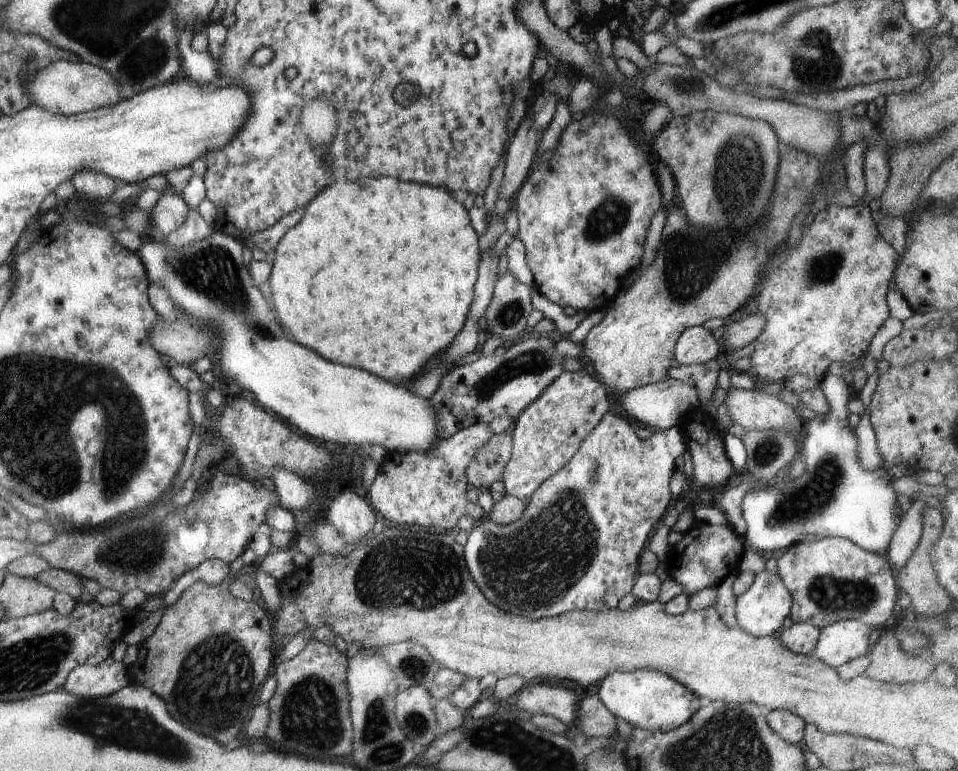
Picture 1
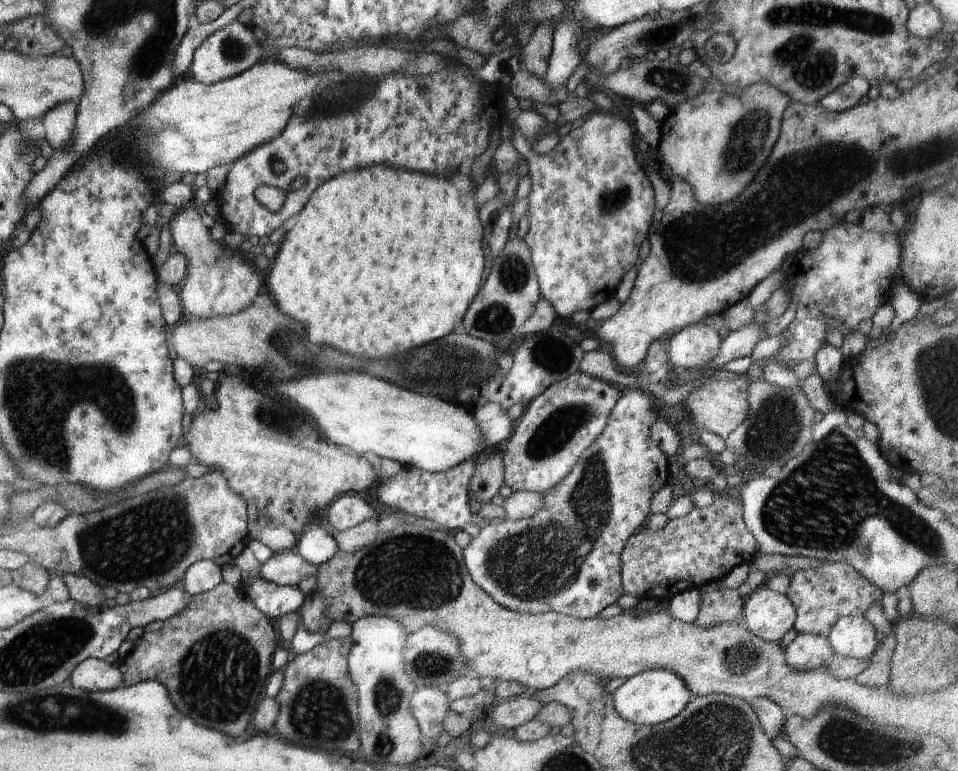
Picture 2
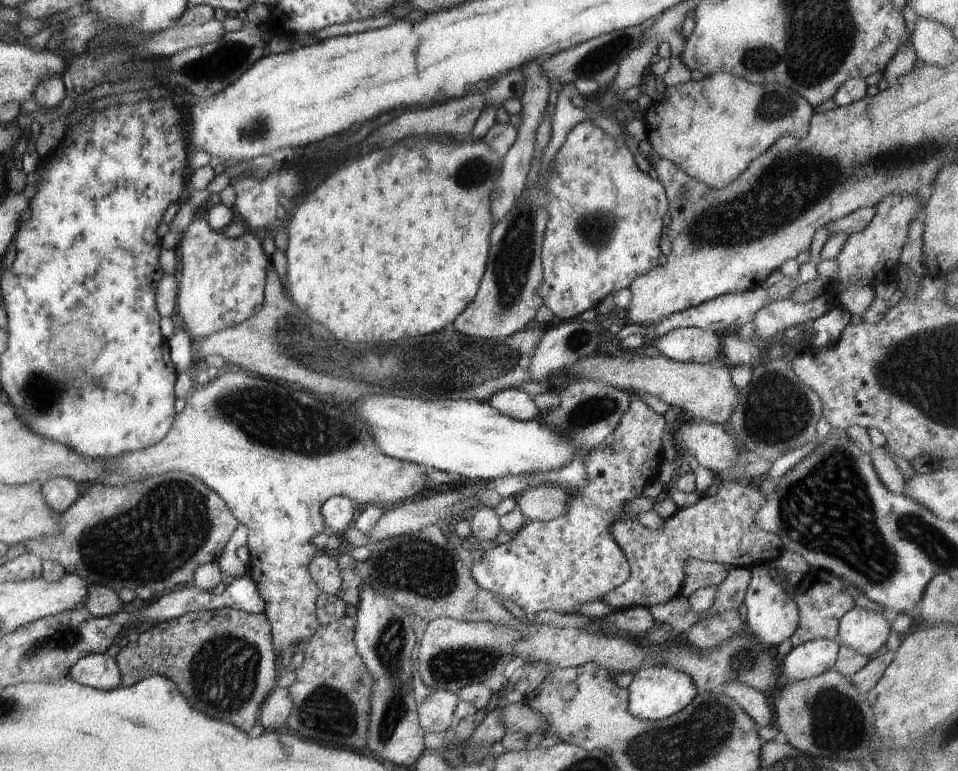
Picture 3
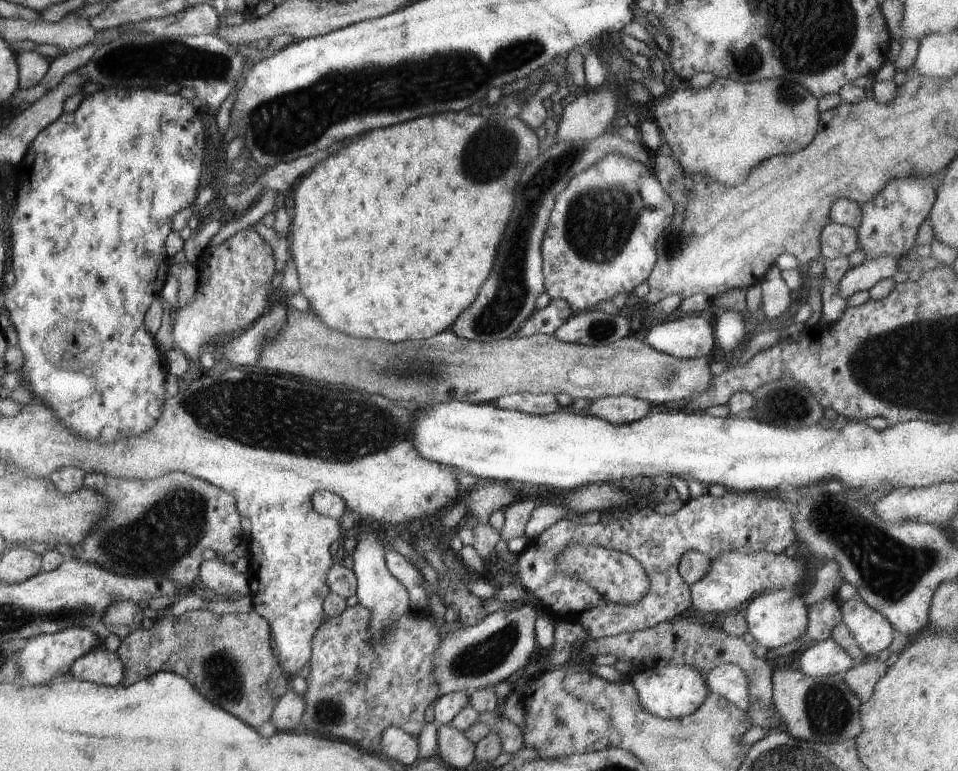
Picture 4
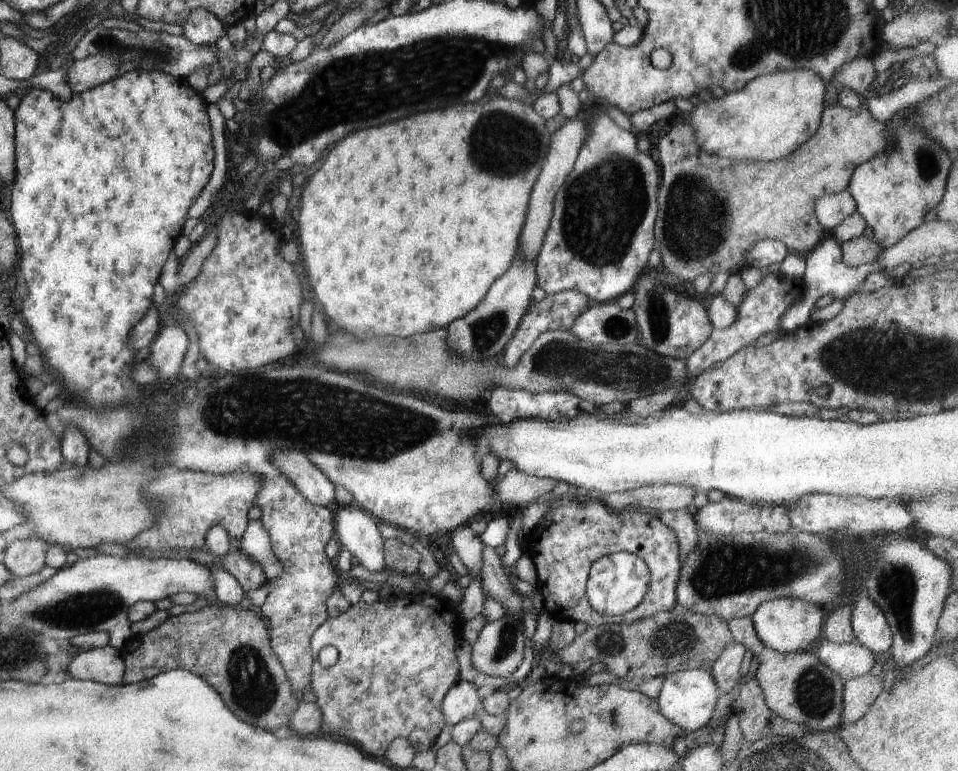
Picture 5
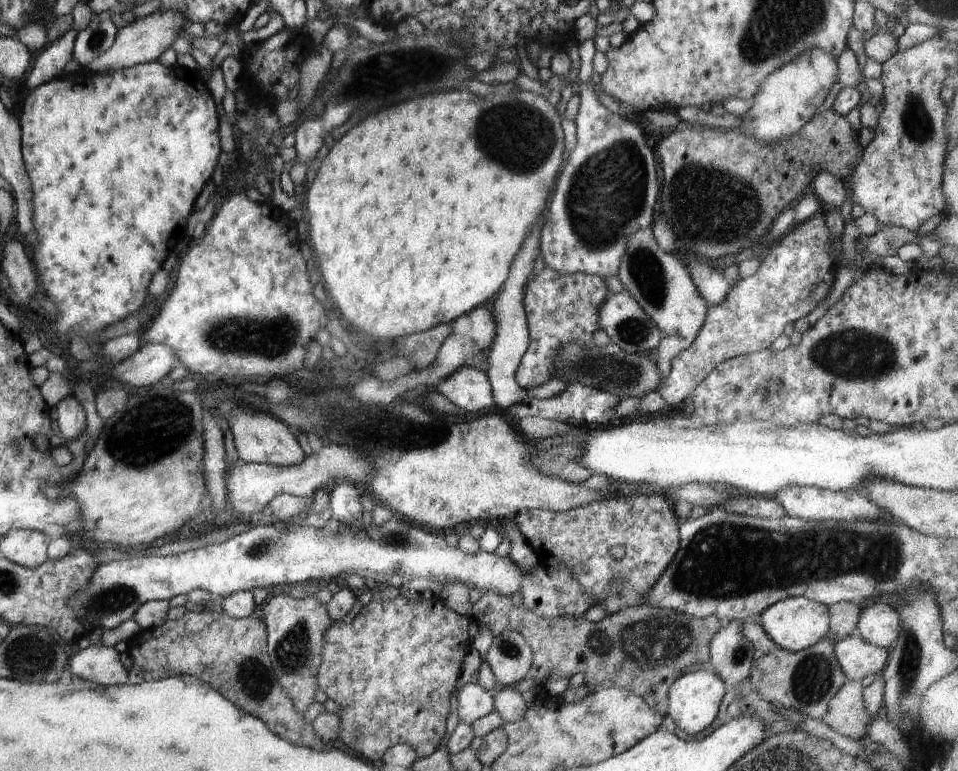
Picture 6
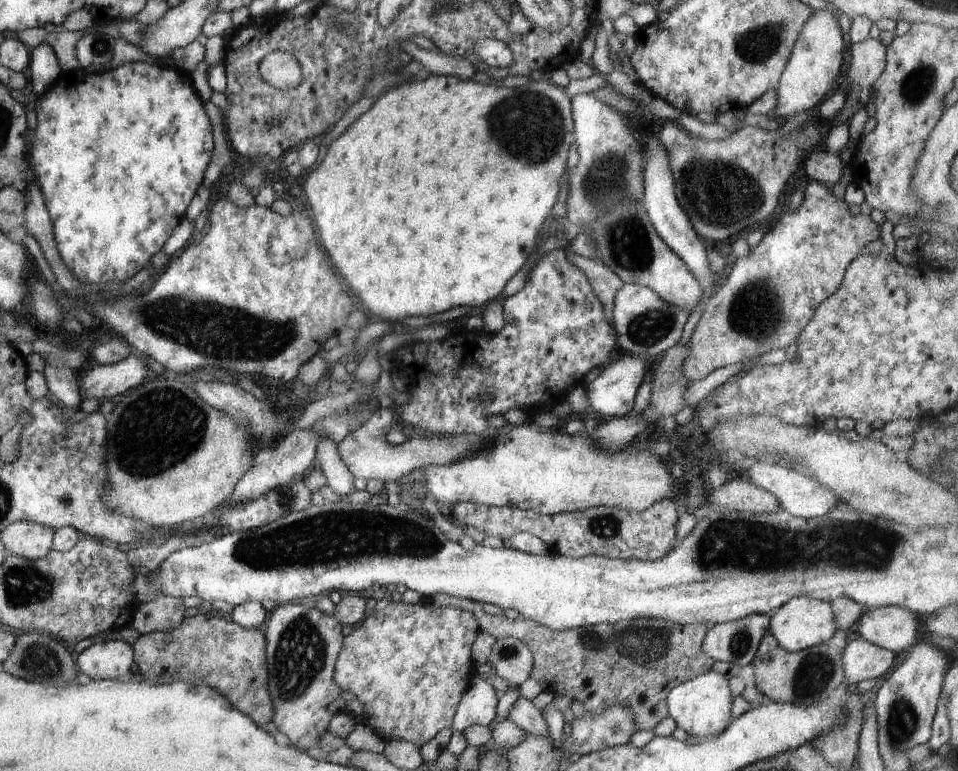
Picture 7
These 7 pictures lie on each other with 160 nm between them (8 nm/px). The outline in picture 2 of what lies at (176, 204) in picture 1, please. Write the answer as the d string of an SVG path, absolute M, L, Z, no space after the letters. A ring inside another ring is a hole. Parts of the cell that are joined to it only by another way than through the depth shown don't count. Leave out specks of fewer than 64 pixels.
M194 205L179 209L168 227L172 231L173 250L180 253L187 264L185 280L178 288L186 320L235 315L254 302L262 288L260 271L244 261L245 251L225 249L223 243L214 240Z

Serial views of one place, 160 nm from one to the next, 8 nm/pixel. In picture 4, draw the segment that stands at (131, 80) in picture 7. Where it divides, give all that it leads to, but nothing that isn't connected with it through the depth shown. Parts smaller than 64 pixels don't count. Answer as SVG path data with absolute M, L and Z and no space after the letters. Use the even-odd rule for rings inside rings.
M106 87L106 90L85 94L76 110L62 114L56 122L51 122L46 128L38 131L34 140L27 146L24 160L15 168L16 208L8 211L5 227L10 233L8 244L9 246L12 244L10 256L12 256L12 270L16 276L16 284L10 290L6 290L4 304L10 324L18 333L18 348L25 358L21 370L24 373L24 385L34 393L37 402L50 407L62 424L73 433L94 439L97 443L116 442L118 439L142 434L156 424L162 414L162 403L169 396L164 388L168 373L165 356L160 354L154 337L146 332L144 317L154 299L160 296L169 275L170 264L165 244L167 236L172 231L170 228L172 218L182 208L192 207L195 204L198 189L204 181L202 174L204 174L204 152L208 137L204 126L207 124L199 112L196 114L194 110L198 110L197 105L190 106L188 101L180 98L178 94L170 96L150 88Z

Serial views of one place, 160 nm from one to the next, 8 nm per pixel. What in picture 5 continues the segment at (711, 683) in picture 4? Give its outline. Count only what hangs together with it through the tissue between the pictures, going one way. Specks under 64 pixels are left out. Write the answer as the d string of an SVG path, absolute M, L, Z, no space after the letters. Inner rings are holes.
M728 643L709 670L715 678L720 694L730 692L737 682L742 681L740 668L746 650L743 644Z

